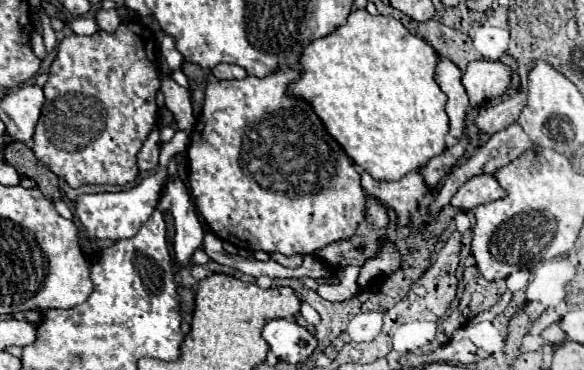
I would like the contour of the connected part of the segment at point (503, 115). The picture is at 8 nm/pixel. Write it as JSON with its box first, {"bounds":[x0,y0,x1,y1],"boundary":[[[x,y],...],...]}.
{"bounds":[476,92,526,134],"boundary":[[[516,92],[516,94],[508,96],[506,100],[502,100],[500,104],[494,104],[494,106],[488,106],[488,108],[480,110],[480,114],[476,118],[476,124],[482,132],[494,134],[498,130],[504,130],[512,122],[516,122],[524,106],[526,106],[524,94]]]}

